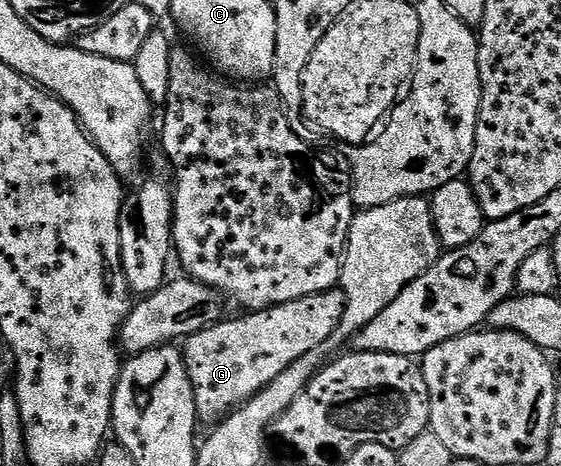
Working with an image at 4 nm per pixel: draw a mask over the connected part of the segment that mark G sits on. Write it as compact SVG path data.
M333 289L279 303L264 311L246 313L242 319L225 318L189 335L182 350L197 412L201 416L223 416L229 409L248 402L274 381L274 377L290 369L294 361L323 347L334 329L338 329L345 313L346 293L343 289Z

